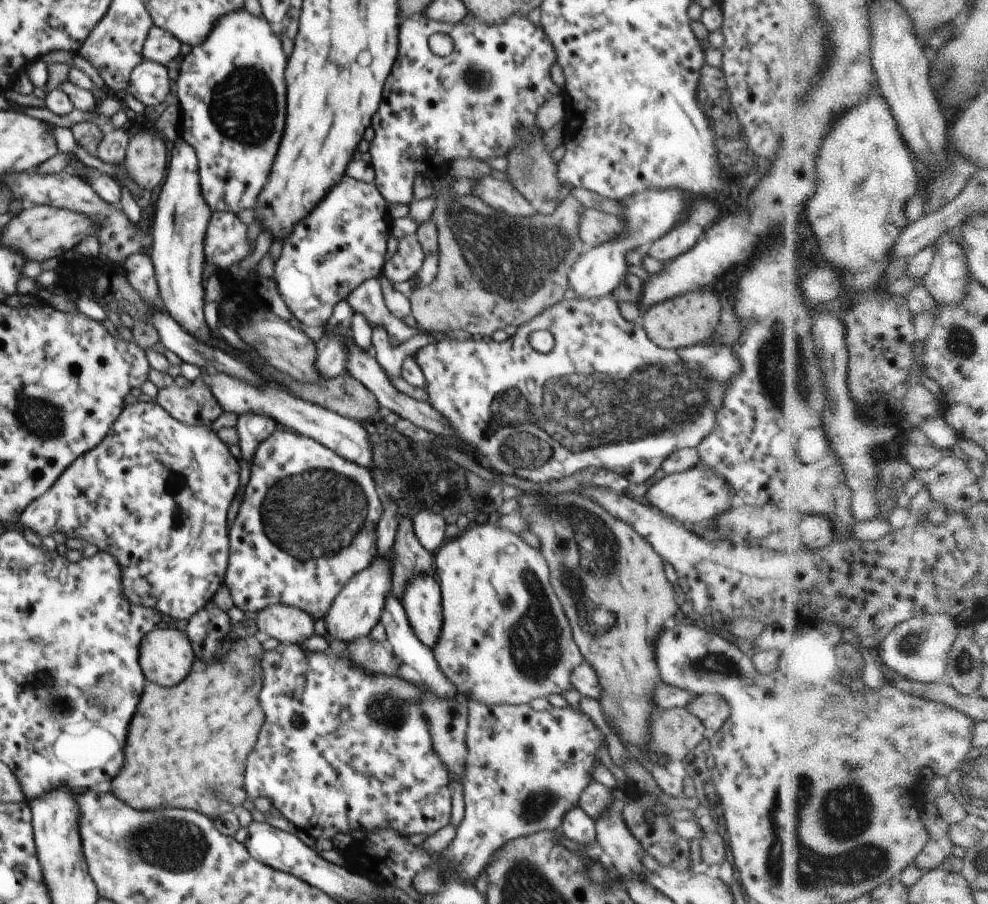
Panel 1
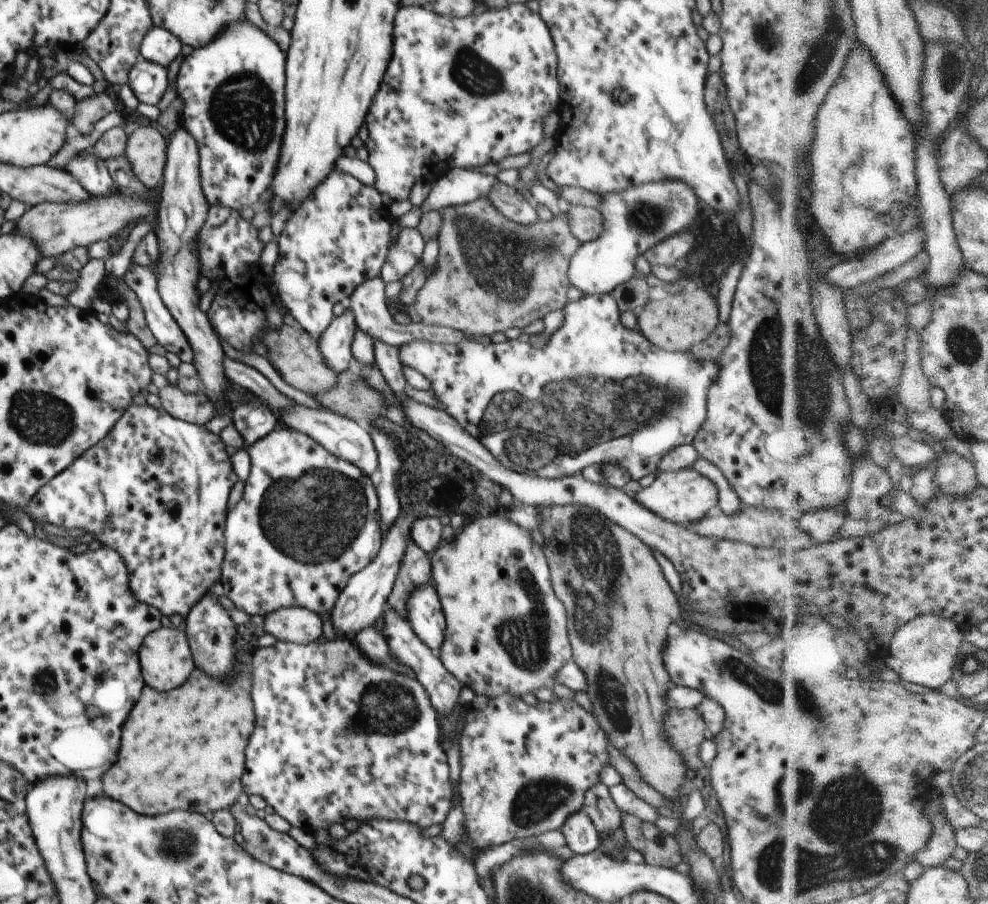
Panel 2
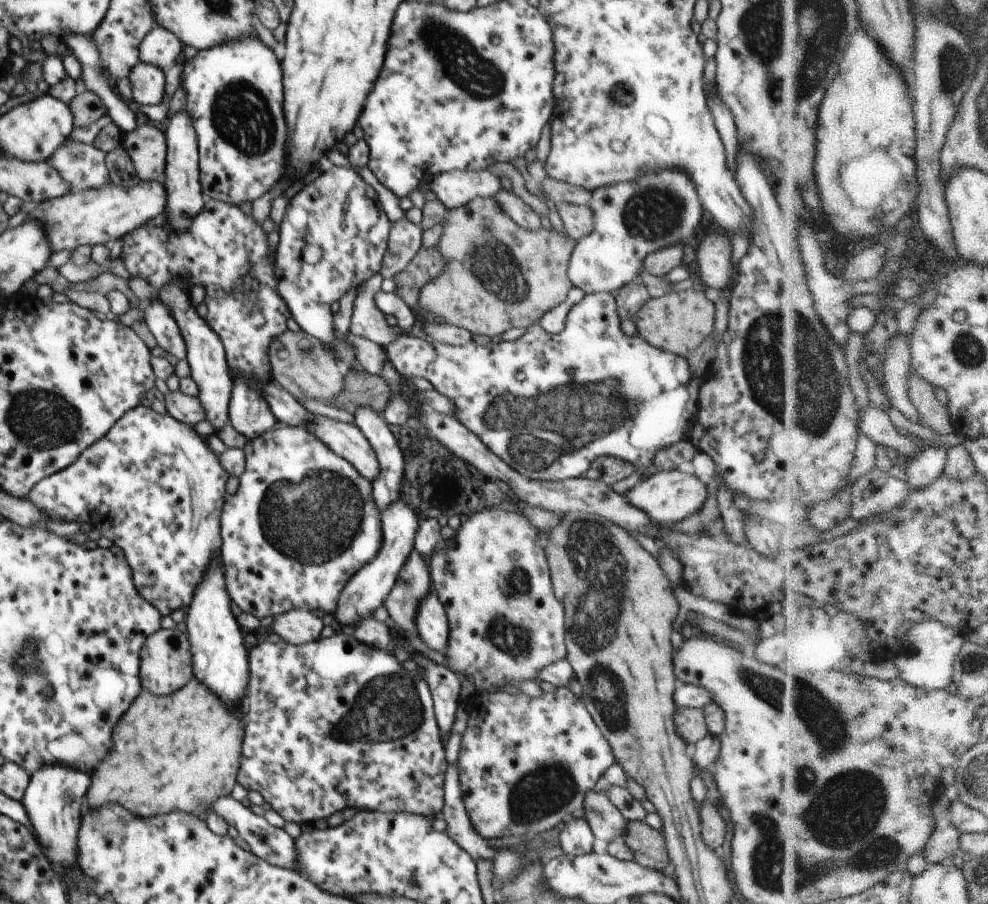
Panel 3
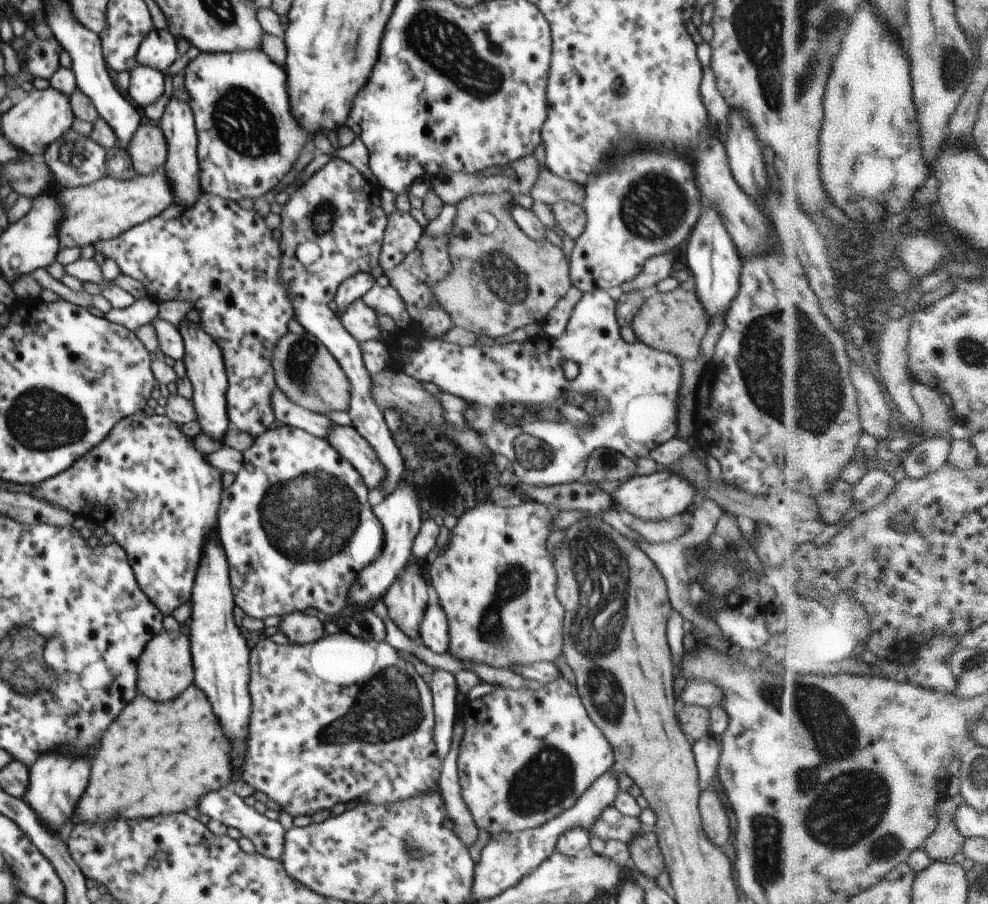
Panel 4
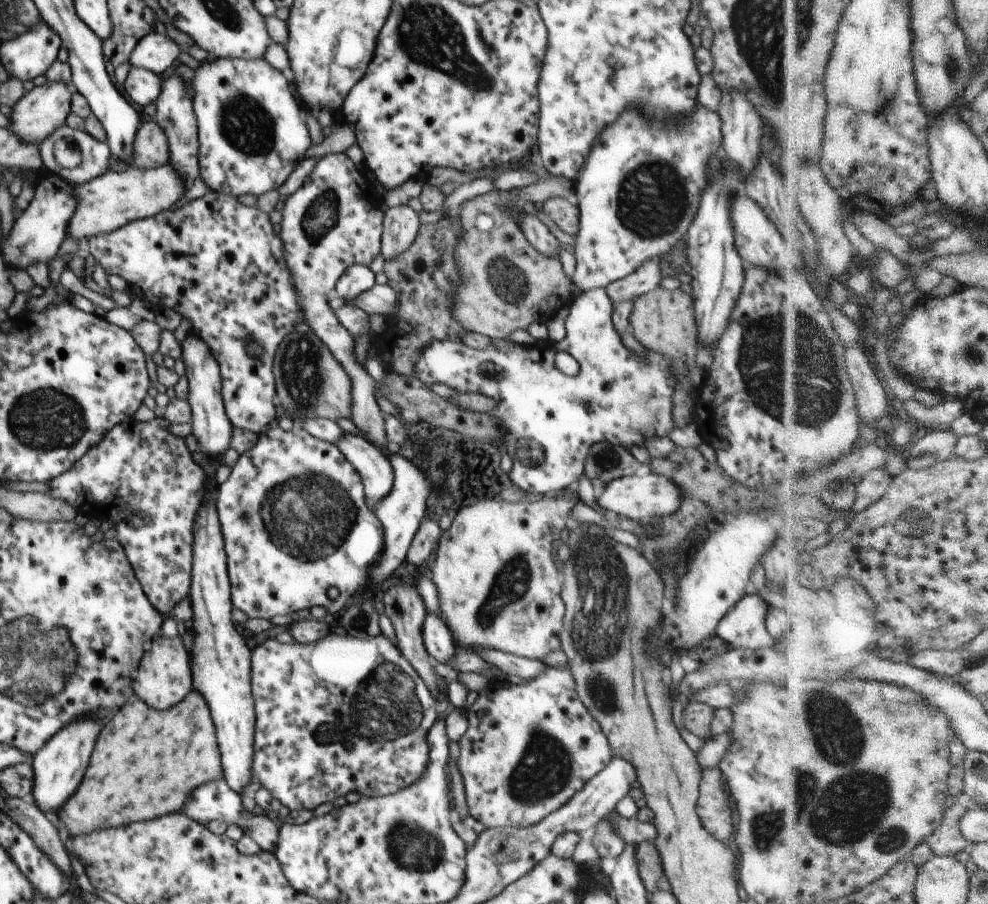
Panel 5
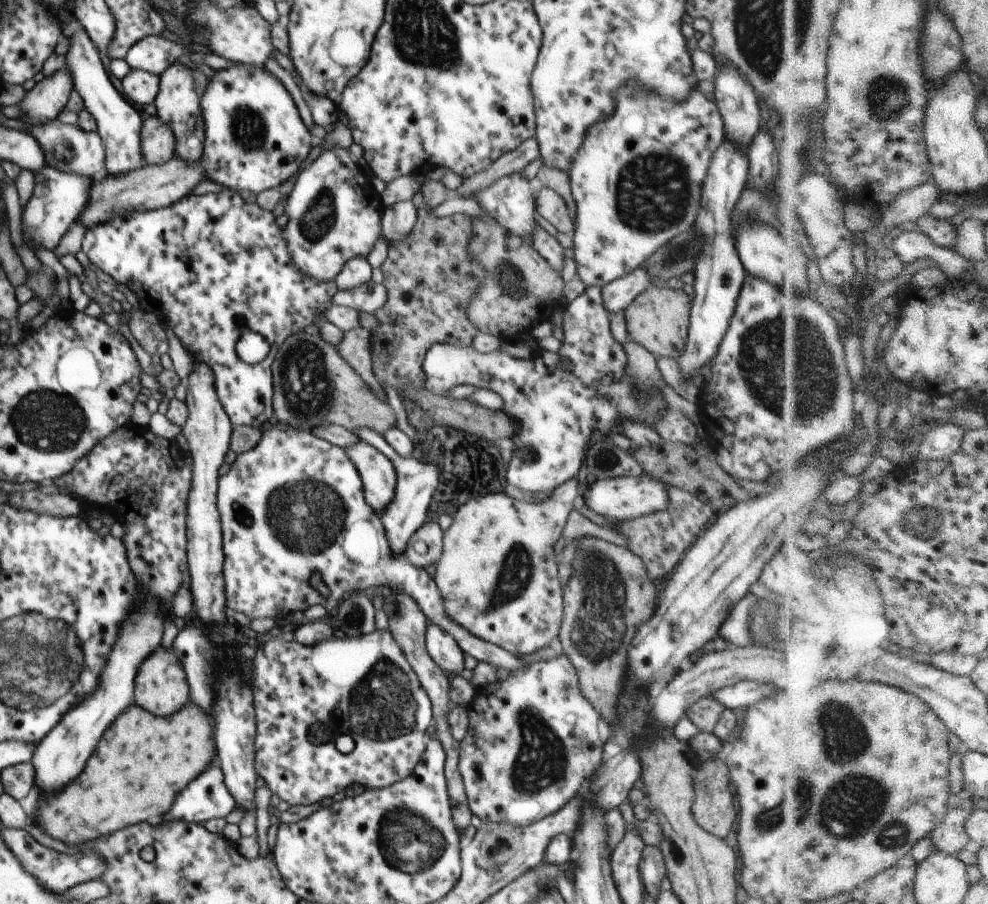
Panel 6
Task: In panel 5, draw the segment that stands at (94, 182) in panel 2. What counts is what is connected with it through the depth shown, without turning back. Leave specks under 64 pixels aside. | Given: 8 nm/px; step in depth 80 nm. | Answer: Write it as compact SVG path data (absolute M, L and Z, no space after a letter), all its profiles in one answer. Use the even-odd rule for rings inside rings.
M64 125L56 129L40 146L44 171L58 175L71 185L83 185L109 170L110 149L106 143L96 140L85 130Z

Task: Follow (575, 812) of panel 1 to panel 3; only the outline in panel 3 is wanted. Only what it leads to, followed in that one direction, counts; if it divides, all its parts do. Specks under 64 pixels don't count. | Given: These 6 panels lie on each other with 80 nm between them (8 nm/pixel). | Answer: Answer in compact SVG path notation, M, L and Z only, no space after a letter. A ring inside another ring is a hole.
M574 815L567 819L559 830L558 844L566 855L585 855L593 851L595 836L584 815Z

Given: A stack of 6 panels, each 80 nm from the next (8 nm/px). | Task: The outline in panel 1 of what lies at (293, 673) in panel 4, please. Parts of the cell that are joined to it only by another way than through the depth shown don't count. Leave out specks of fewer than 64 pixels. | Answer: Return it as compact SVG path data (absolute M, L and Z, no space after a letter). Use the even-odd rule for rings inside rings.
M280 643L275 649L263 654L261 665L263 668L263 687L259 692L259 701L265 712L265 723L260 729L255 748L250 751L246 759L245 789L249 799L254 800L264 796L271 801L274 808L290 820L295 827L313 836L314 839L328 838L331 840L338 832L349 834L352 830L364 830L373 833L384 828L396 831L400 836L408 837L412 834L431 836L436 834L450 822L452 788L451 776L442 764L441 758L433 749L433 742L427 719L422 716L419 707L419 686L412 684L398 676L362 674L352 664L347 650L341 657L336 657L331 652L309 653L300 645ZM300 714L304 718L304 726L293 726L292 716Z

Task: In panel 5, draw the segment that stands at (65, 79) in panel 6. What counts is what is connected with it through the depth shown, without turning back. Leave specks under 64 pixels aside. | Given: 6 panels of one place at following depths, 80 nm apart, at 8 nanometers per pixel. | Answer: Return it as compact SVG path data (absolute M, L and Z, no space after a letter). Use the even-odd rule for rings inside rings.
M47 81L42 86L34 87L20 97L12 107L7 126L22 142L36 145L38 148L49 136L66 125L66 119L71 113L71 93L74 90L64 83Z

